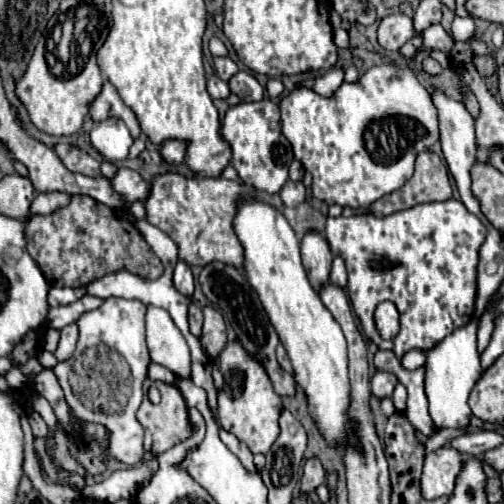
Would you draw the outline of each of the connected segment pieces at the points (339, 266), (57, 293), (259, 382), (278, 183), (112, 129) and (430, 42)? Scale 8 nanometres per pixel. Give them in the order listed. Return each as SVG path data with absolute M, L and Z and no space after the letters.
M341 258L333 260L333 270L331 270L331 278L329 280L331 280L333 286L339 286L339 288L347 286L347 272L345 272L345 266L343 266Z
M51 288L49 290L49 306L53 306L53 308L67 306L67 304L79 300L83 294L87 294L85 288L79 288L79 290L75 290L75 288Z
M239 340L227 342L223 352L213 360L213 380L219 392L219 422L249 446L253 454L267 454L279 436L279 416L283 400L275 394L269 374L253 354L249 354Z
M265 98L261 102L241 102L239 106L231 106L221 122L221 138L231 146L231 164L243 184L269 194L283 188L293 154L287 138L281 134L279 106L275 102Z
M107 118L91 130L91 144L105 160L119 162L127 158L133 138L121 118Z
M441 24L429 26L429 28L423 32L423 46L421 46L421 48L423 48L423 50L437 50L439 44L445 44L445 52L451 52L455 40L443 30Z

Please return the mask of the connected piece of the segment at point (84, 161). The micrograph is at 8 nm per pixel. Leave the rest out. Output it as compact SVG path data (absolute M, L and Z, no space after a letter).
M57 144L55 152L71 172L81 172L87 176L99 176L101 164L95 158L91 158L87 152L79 150L75 146L67 146L67 144Z

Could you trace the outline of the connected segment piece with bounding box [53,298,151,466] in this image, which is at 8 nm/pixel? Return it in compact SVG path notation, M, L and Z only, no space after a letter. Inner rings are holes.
M107 298L97 310L83 314L77 322L79 326L79 344L75 354L59 362L53 372L59 378L59 384L65 392L65 400L73 412L73 418L81 422L93 422L107 428L109 446L107 452L115 460L133 466L143 460L143 428L135 418L137 408L143 400L143 382L147 378L147 368L151 364L147 344L145 344L145 310L147 306L139 300L125 298ZM83 350L91 350L91 358L87 358L85 374L87 384L81 392L81 402L73 394L77 390L77 382L81 380L81 354Z

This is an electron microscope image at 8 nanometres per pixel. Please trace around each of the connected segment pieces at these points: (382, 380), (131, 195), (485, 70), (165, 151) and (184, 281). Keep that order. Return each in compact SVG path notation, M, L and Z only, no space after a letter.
M377 370L375 376L371 378L371 392L373 392L373 396L377 396L377 398L391 396L395 384L397 384L397 376L395 376L395 374Z
M119 168L115 178L111 180L111 186L127 202L145 200L149 196L149 184L135 170L129 170L129 168Z
M488 55L474 57L477 58L473 58L472 62L482 78L490 77L497 71L498 67L493 57Z
M167 140L161 146L161 156L173 164L181 164L185 160L185 154L187 154L187 142L185 140Z
M183 260L177 262L175 274L173 274L173 284L175 284L175 288L177 288L183 296L187 296L187 298L193 296L195 280L193 280L193 274L191 274L191 268L187 266L187 262L183 262Z

